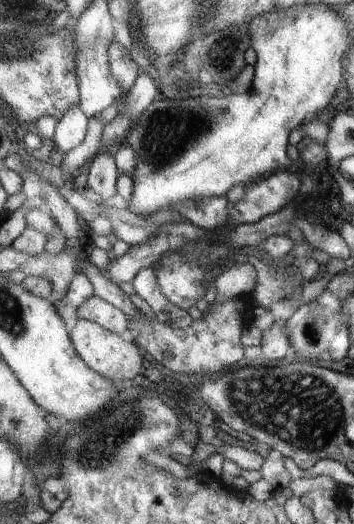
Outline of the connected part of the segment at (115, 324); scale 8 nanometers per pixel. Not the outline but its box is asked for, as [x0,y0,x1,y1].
[78,295,136,341]

